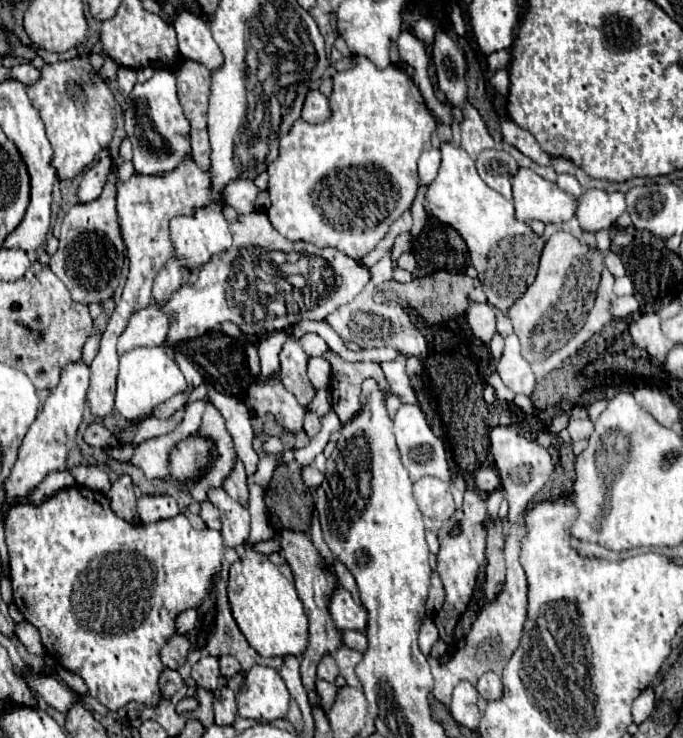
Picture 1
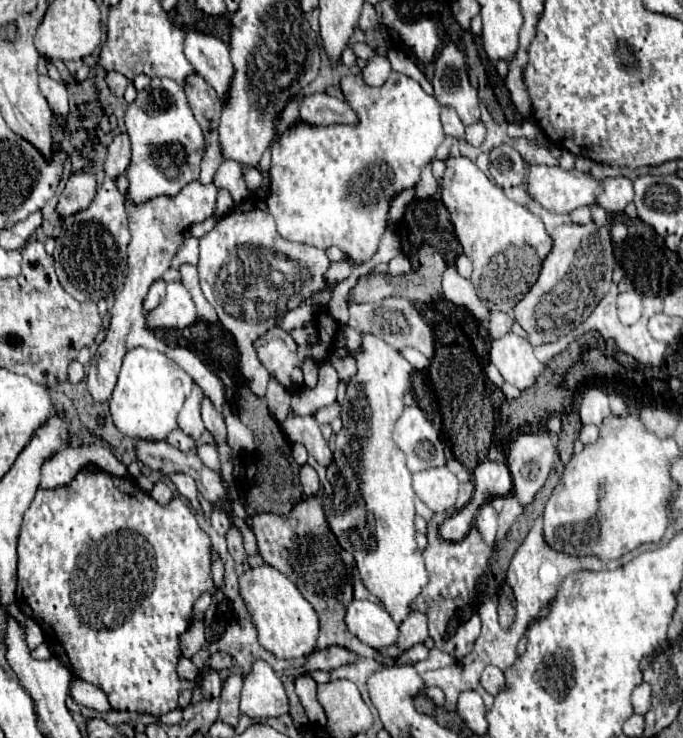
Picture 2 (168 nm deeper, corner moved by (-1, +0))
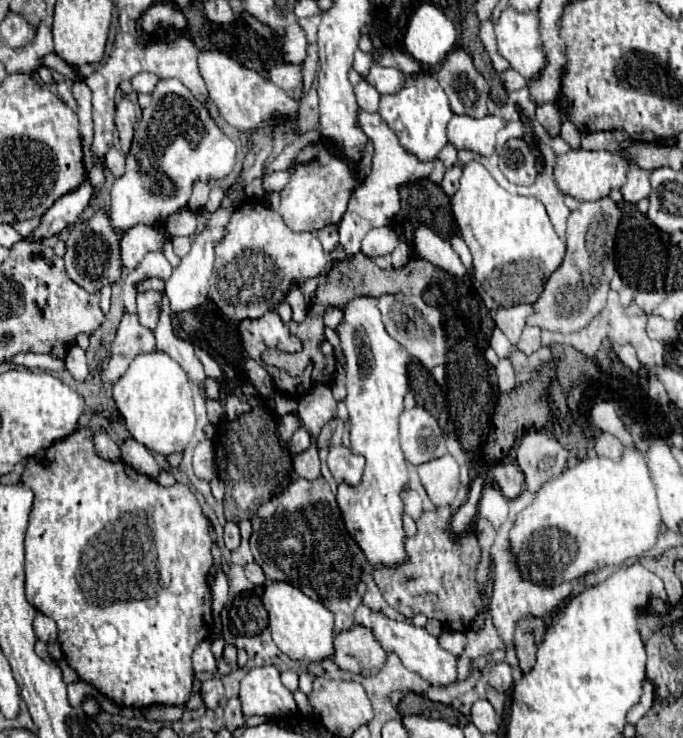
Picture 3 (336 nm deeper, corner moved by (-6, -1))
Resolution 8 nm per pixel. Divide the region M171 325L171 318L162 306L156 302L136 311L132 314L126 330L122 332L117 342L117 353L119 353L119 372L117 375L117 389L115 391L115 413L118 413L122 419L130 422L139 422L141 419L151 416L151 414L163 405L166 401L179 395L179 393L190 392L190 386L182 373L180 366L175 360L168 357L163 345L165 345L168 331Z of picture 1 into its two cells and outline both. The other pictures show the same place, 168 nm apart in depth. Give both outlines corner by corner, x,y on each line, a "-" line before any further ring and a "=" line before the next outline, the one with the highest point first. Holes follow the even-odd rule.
156,302
132,314
126,330
122,332
117,342
117,353
122,355
139,347
154,347
165,345
171,318
162,306
=
142,346
125,351
124,354
119,355
119,372
117,375
117,389
115,391
115,413
118,413
122,419
138,423
141,419
151,416
158,406
184,392
190,392
190,386
187,384
180,366
175,363
175,360
168,357
163,346

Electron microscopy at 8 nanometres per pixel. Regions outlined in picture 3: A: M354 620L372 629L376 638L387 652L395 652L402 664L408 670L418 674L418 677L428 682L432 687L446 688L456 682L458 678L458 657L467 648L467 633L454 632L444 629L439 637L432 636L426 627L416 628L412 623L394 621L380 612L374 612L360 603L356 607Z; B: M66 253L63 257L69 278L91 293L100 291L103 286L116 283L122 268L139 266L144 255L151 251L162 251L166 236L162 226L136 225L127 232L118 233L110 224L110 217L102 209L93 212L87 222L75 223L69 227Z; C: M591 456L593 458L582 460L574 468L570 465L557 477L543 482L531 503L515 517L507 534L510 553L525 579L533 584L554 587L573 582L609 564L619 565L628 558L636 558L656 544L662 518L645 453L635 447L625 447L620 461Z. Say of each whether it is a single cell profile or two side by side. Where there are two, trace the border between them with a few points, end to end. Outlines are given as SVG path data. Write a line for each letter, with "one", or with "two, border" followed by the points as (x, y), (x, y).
A: two, border (439, 637), (438, 642), (440, 645), (457, 657)
B: two, border (122, 233), (118, 243), (120, 265), (122, 267)
C: one

